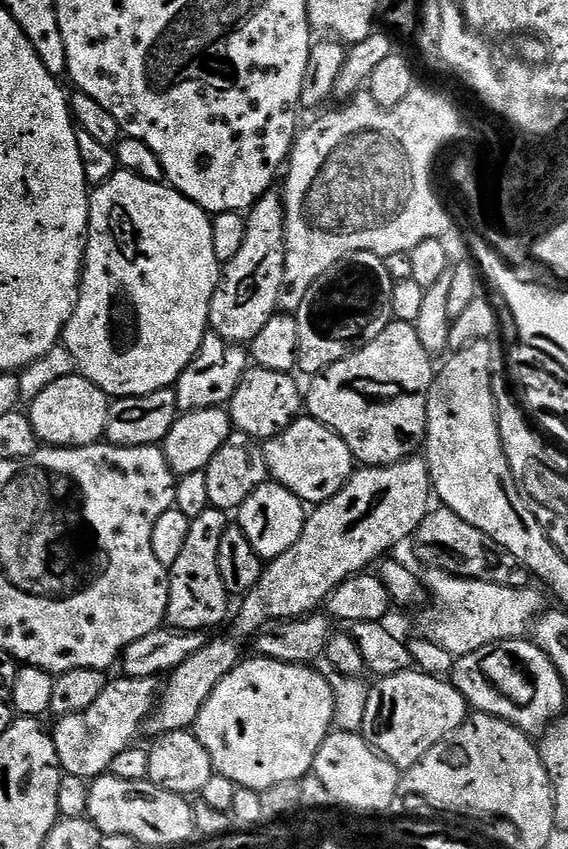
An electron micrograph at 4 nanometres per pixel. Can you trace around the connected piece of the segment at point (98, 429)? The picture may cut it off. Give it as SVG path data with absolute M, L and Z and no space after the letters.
M73 374L51 383L27 405L26 411L41 445L53 448L81 448L101 443L105 439L109 403L110 398L97 384L84 376Z

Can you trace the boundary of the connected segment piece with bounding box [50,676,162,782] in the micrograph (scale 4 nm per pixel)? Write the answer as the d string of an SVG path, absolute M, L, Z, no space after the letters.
M155 676L137 680L119 679L109 679L106 690L102 690L102 695L89 709L61 716L55 721L56 729L53 727L50 735L56 747L58 762L67 775L91 782L111 769L114 758L118 758L122 750L137 743L136 731L139 728L141 731L142 725L152 715L162 684Z

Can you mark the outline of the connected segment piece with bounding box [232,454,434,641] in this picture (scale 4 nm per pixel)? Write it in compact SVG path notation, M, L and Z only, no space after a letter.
M423 455L387 466L357 467L334 498L311 509L298 542L286 554L267 561L260 580L243 597L244 605L236 612L232 628L237 638L251 641L277 620L313 615L339 584L371 569L368 567L372 563L373 567L407 536L415 537L418 526L428 517L431 500L434 500L432 475Z

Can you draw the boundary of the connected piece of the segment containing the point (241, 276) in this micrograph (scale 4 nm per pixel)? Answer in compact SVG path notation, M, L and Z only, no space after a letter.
M273 190L264 195L257 204L252 205L246 216L246 238L242 247L230 263L223 265L220 284L210 302L208 322L211 331L224 340L241 346L251 345L253 338L262 331L262 326L277 315L280 308L280 294L284 291L284 267L286 266L287 244L284 229L284 198L279 191Z

